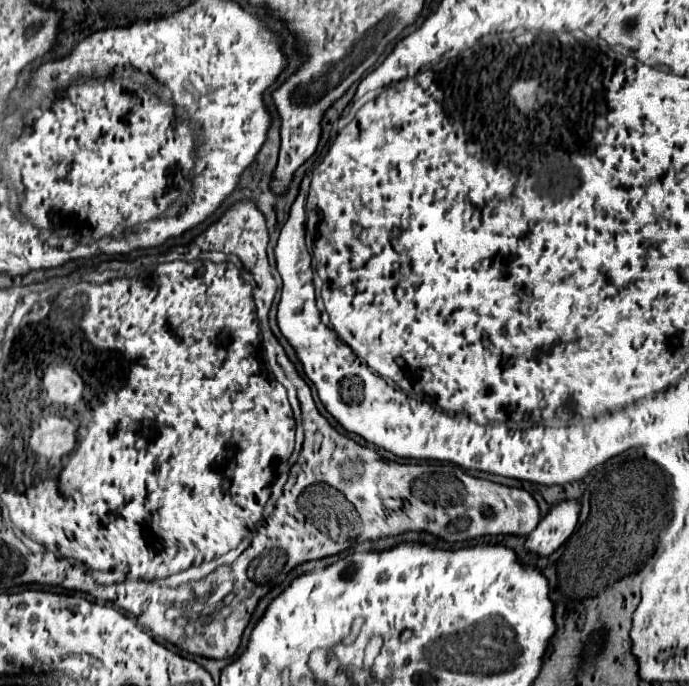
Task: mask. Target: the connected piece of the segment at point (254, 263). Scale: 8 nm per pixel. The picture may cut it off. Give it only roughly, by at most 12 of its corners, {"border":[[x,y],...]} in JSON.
{"border":[[233,203],[191,243],[235,253],[255,275],[261,321],[277,283],[267,259],[265,215]]}

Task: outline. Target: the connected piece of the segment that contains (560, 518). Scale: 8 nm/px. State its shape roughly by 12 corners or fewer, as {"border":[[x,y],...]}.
{"border":[[579,499],[555,503],[527,537],[527,549],[553,553],[575,531]]}

